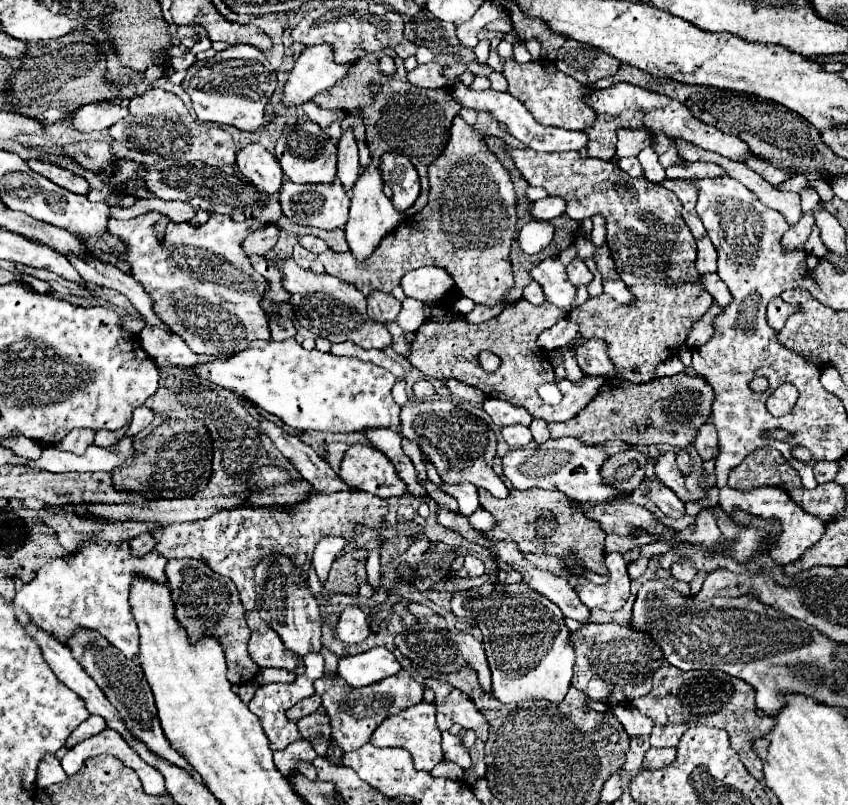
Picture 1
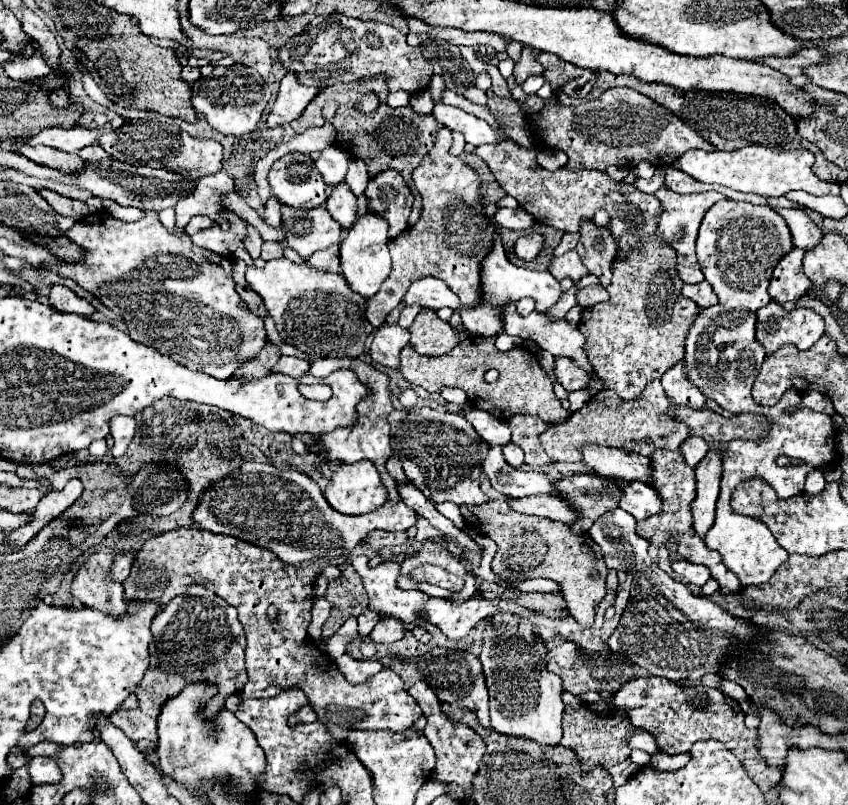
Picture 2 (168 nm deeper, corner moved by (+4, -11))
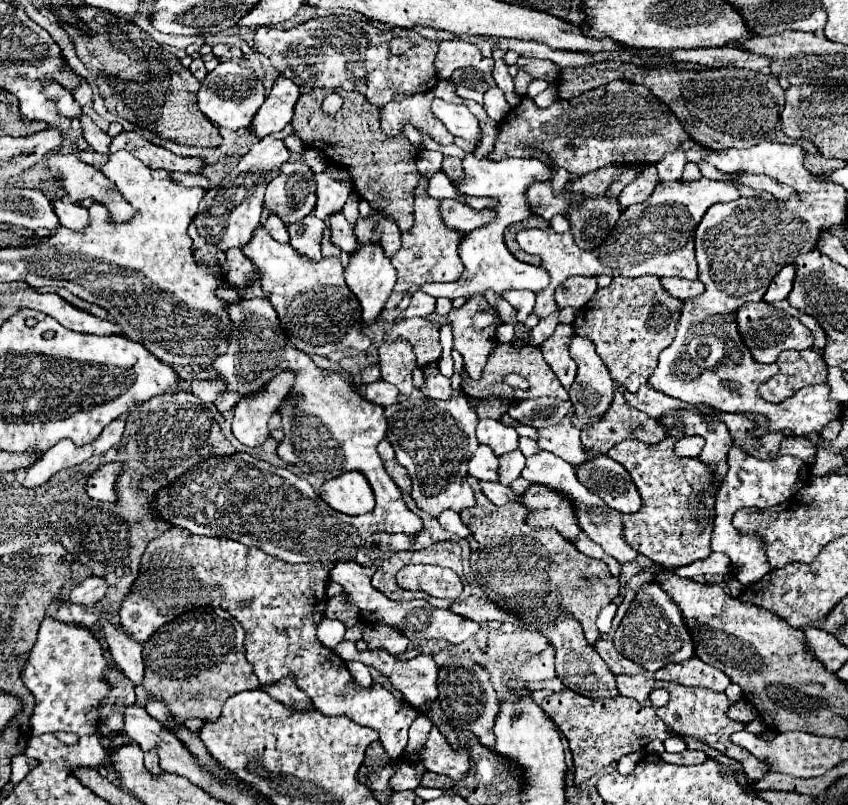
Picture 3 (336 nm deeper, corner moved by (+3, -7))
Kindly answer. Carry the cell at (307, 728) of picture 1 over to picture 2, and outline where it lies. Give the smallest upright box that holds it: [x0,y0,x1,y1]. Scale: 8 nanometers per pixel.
[288,705,318,725]

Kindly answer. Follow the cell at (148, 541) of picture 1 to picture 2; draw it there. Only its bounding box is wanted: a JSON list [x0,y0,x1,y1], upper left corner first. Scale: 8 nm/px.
[110,555,132,583]

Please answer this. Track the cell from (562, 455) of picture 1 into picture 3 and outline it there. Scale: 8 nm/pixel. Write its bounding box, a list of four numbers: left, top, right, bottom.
[469,445,499,481]

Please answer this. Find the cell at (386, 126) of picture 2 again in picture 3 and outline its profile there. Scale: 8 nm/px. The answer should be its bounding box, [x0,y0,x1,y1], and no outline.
[291,89,419,231]

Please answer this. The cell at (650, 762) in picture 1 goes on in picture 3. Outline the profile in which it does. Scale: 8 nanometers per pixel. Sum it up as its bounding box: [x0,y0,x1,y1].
[661,749,707,765]

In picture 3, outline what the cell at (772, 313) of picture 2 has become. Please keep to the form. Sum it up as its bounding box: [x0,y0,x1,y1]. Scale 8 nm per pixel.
[737,301,813,363]

